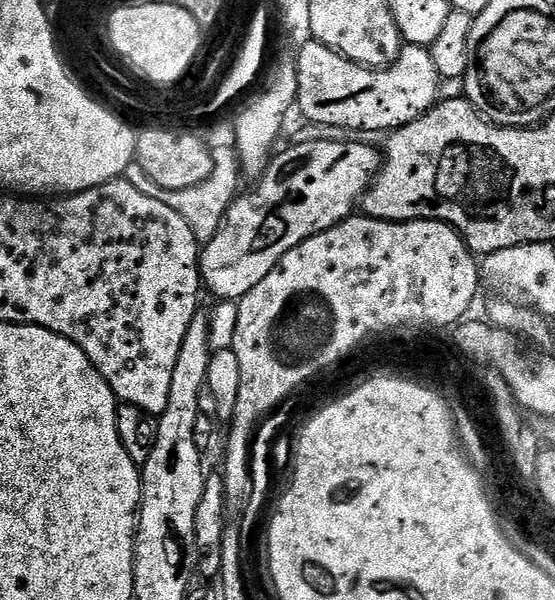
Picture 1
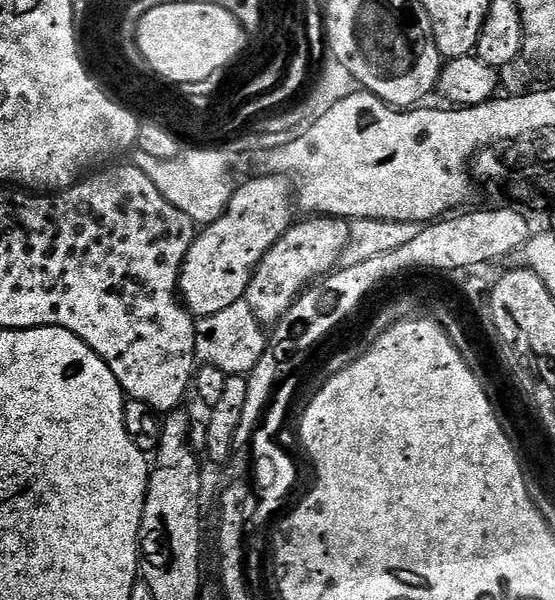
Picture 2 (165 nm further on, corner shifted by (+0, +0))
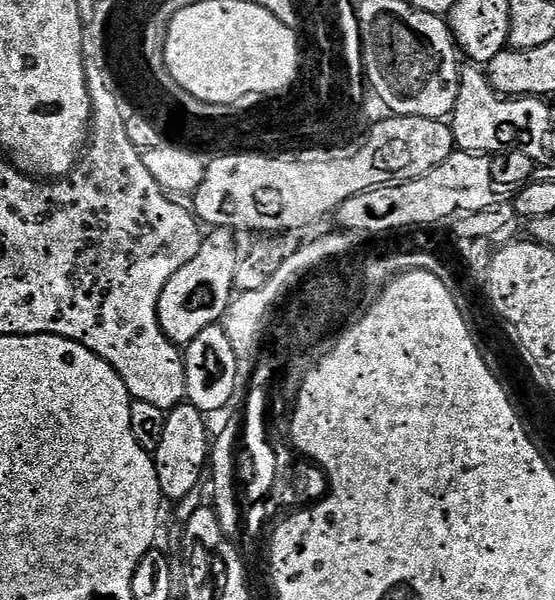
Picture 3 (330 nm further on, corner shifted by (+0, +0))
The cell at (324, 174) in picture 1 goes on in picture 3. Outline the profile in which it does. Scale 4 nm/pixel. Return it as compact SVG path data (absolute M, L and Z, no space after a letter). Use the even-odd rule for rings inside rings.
M218 228L209 231L205 235L202 246L170 282L162 290L162 298L158 302L158 314L160 315L160 328L163 329L165 336L173 340L178 346L187 346L192 340L201 334L202 330L212 325L219 325L224 318L224 312L227 311L234 299L236 287L236 267L240 261L241 253L236 252L236 240L231 231L226 228Z

